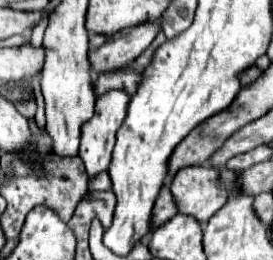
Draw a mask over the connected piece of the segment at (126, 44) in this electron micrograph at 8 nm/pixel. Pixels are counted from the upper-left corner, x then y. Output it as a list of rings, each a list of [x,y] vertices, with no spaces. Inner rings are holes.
[[[146,21],[142,25],[126,27],[108,37],[108,41],[88,53],[90,65],[96,73],[106,73],[130,65],[158,35],[162,21]]]

